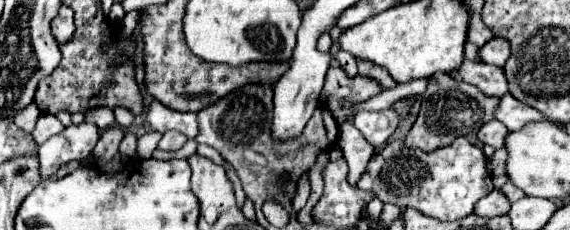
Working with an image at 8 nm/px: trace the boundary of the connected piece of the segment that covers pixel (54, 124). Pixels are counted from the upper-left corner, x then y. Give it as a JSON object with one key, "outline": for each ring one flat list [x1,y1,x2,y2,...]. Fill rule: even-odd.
{"outline":[[42,114,42,116,38,118,38,122,36,122,36,128,32,130,32,138,34,138,34,142,40,146,40,144,44,144,50,136,60,134,62,130,64,130,64,126,62,126,62,122,60,122,56,116,52,116,52,114]]}

